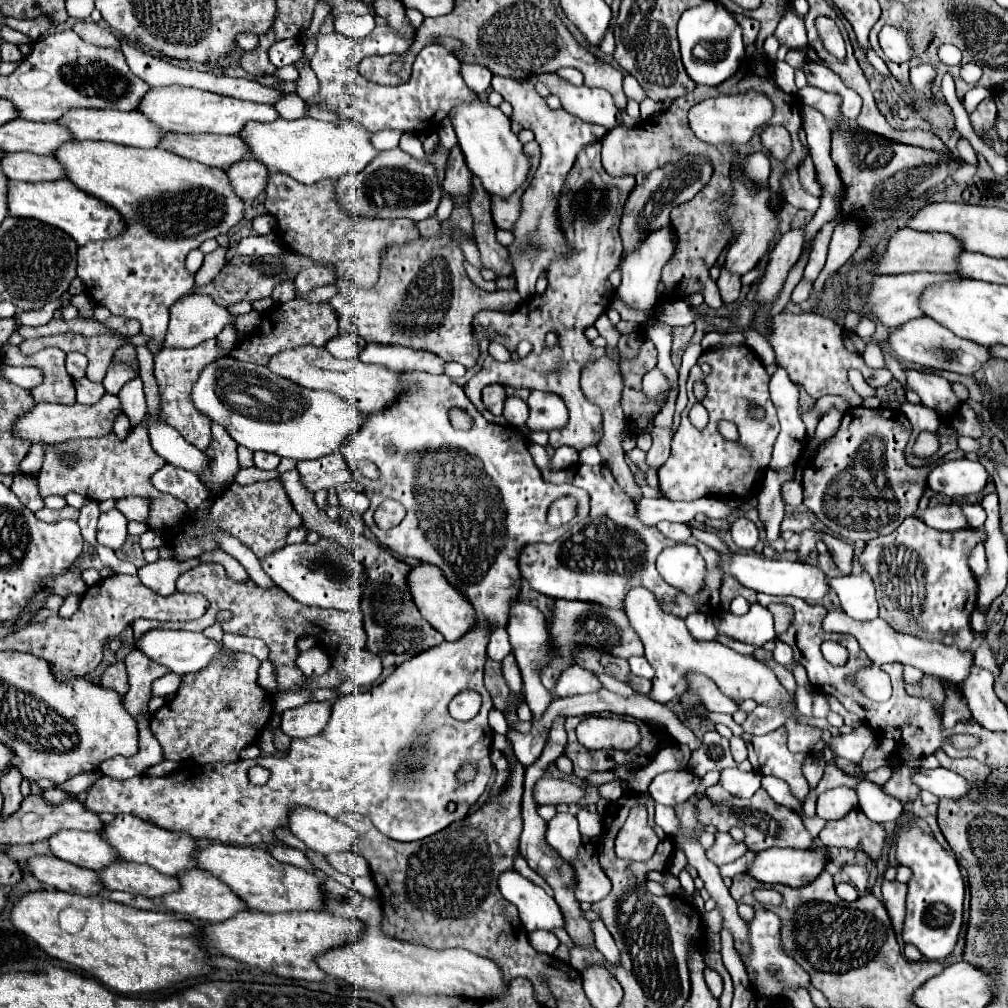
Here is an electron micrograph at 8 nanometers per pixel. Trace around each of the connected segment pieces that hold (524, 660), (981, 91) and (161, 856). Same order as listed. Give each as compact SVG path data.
M513 602L509 608L509 620L507 620L505 628L509 634L509 642L513 646L513 656L521 670L521 676L523 676L525 702L529 704L529 708L533 712L533 720L535 720L545 712L547 704L553 700L553 694L549 690L545 690L539 680L539 664L543 664L543 660L547 660L547 620L539 612L539 608L525 604L525 602Z
M975 86L975 88L971 88L971 90L965 94L965 98L963 98L963 106L965 106L965 110L967 110L967 112L973 112L975 106L977 106L983 98L987 98L987 96L991 96L991 92L987 92L983 86Z
M117 814L113 822L103 826L101 838L107 844L111 844L111 848L117 852L117 856L121 856L123 860L149 864L167 876L177 876L183 868L195 866L195 840L191 836L167 832L133 814Z

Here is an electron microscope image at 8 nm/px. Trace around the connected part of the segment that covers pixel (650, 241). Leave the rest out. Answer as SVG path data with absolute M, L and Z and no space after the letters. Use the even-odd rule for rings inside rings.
M669 226L661 228L657 232L651 232L647 236L647 240L643 242L643 246L637 248L635 252L631 252L621 262L623 280L621 280L621 286L617 288L617 298L633 310L651 310L657 304L657 282L661 278L661 268L675 252L675 244L677 244L677 240L675 240L673 230Z

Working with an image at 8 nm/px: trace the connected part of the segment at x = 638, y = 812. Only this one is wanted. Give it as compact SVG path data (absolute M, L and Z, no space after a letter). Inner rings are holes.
M635 806L619 830L615 840L615 852L623 860L643 862L655 854L659 838L647 822L645 806Z

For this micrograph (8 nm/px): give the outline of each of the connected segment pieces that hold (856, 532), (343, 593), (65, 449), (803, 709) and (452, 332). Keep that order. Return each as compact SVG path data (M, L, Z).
M863 406L849 408L843 414L839 432L825 442L817 456L803 470L803 504L837 536L853 542L867 542L875 536L891 534L907 516L917 512L919 498L925 490L925 478L929 468L913 468L905 460L905 446L911 438L913 426L901 410L877 408L867 410Z
M319 540L317 544L285 544L283 548L263 556L259 560L267 576L283 588L289 596L305 606L335 608L335 610L359 610L361 586L363 586L363 566L349 552L339 552L329 540Z
M145 416L143 422L133 426L125 438L119 438L115 432L109 432L101 438L79 438L45 446L45 462L37 480L41 498L53 494L67 496L69 492L77 492L95 502L103 502L109 498L119 500L127 496L139 496L151 500L147 516L147 524L151 530L165 532L185 520L189 514L187 504L151 486L151 476L165 466L165 460L151 446L147 422L149 420Z
M797 686L795 694L798 711L806 717L812 717L813 696L811 696L811 690Z
M453 146L443 180L443 188L453 198L453 212L445 222L441 222L439 236L419 236L417 240L405 244L387 246L383 250L379 280L373 288L361 288L347 278L339 278L335 282L339 294L335 296L335 300L331 300L331 306L339 314L339 334L355 332L367 342L427 350L447 362L459 362L467 370L477 364L479 348L471 338L473 316L484 309L511 311L511 308L519 306L521 297L517 292L507 290L485 292L475 286L465 272L465 256L459 242L453 240L453 230L475 242L469 210L469 196L473 192L471 180L473 176L463 160L461 148Z

